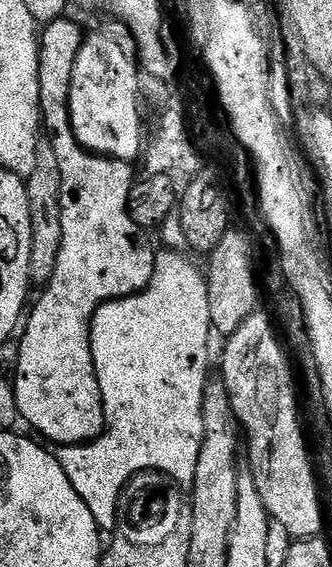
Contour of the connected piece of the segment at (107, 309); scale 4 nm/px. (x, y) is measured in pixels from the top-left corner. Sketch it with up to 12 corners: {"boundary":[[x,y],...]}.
{"boundary":[[173,250],[89,327],[105,430],[60,462],[98,529],[193,480],[209,286]]}

